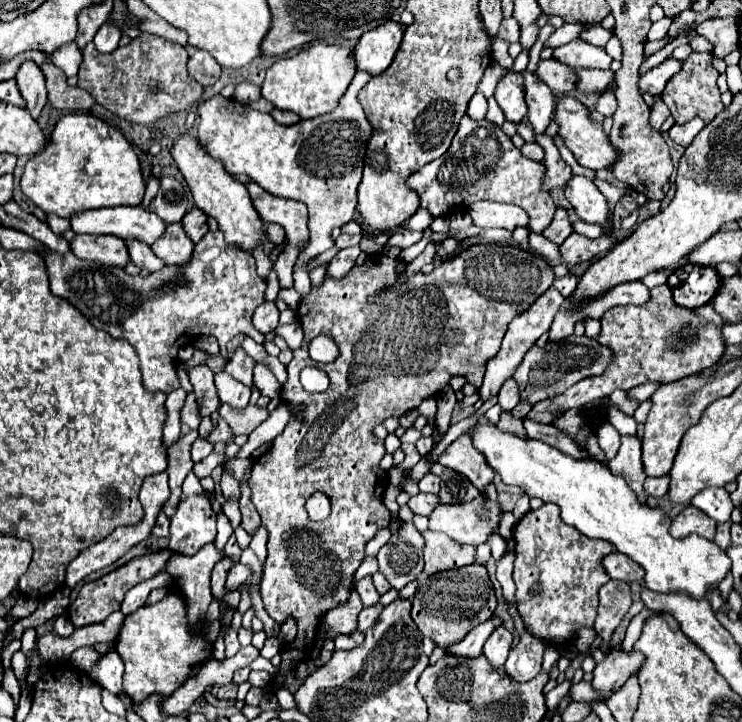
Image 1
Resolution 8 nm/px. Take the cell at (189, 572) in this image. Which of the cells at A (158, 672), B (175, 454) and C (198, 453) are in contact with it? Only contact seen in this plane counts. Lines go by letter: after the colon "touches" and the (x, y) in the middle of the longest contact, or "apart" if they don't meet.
A: touches (186, 605)
B: apart
C: apart

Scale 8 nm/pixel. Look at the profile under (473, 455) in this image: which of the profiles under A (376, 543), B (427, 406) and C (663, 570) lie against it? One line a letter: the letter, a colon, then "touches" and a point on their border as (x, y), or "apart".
A: apart
B: apart
C: touches (481, 453)

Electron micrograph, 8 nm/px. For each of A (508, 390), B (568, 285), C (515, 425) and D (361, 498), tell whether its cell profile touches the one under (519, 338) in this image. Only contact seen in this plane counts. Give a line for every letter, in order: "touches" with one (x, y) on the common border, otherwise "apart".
A: touches (502, 385)
B: touches (558, 291)
C: apart
D: touches (505, 334)

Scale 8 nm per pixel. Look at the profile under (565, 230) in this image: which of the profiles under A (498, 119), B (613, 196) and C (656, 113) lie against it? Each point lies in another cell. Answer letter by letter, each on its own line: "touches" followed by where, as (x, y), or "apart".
A: apart
B: apart
C: apart

